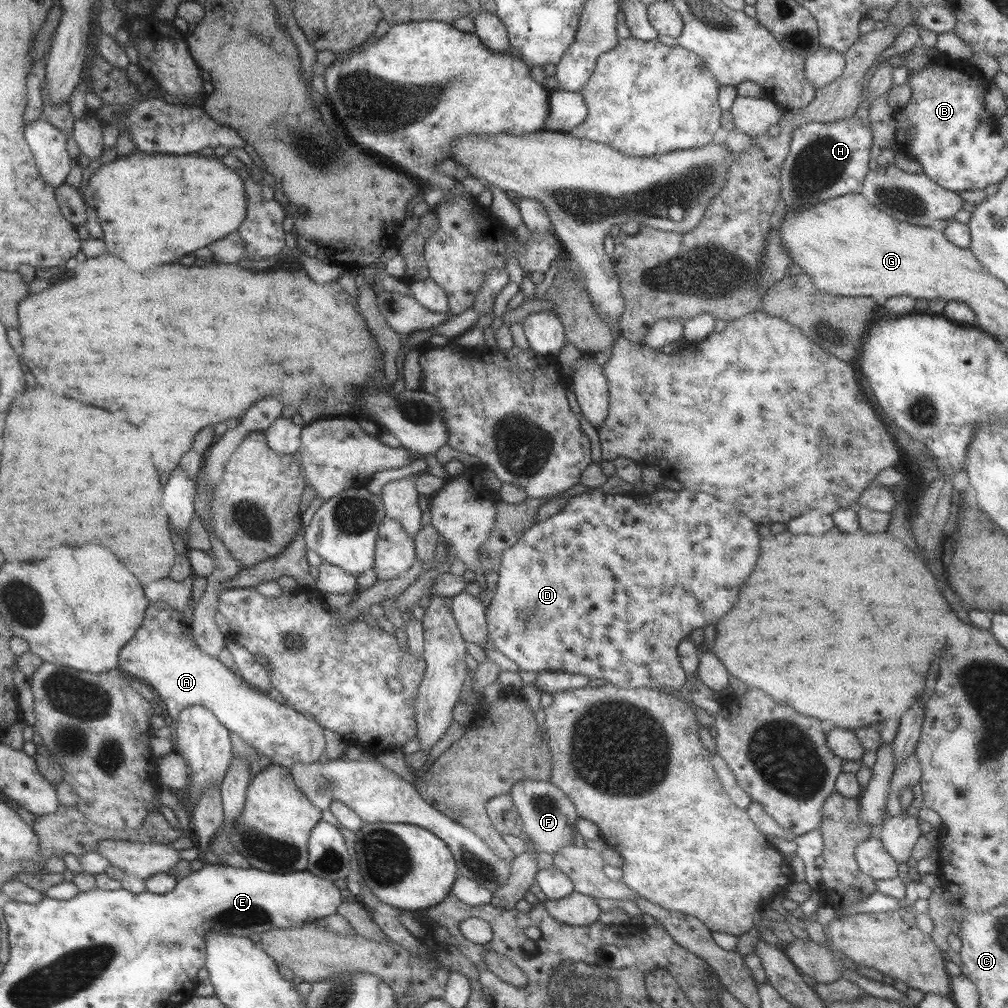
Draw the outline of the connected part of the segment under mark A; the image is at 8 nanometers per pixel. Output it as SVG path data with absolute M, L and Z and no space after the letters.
M149 605L145 609L144 621L135 634L127 640L117 654L117 668L131 678L145 680L159 694L166 706L168 716L177 718L177 713L189 705L201 705L215 715L219 722L230 732L235 732L243 743L265 755L271 764L291 767L293 764L312 764L323 754L325 739L323 729L312 717L297 712L287 704L280 704L269 698L266 692L252 687L233 671L225 667L218 657L209 656L195 644L191 628L191 618L185 618L173 608L162 608Z

